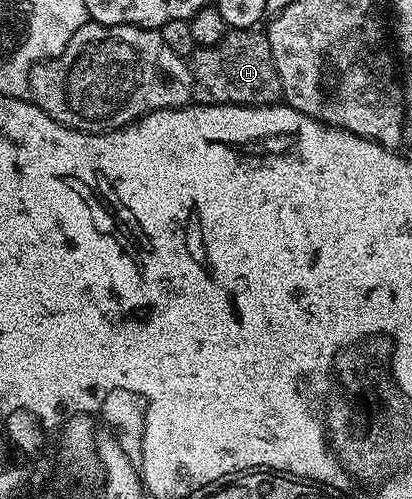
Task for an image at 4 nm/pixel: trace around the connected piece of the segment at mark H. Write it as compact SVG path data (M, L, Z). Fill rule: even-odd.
M227 30L216 45L197 48L188 62L194 82L194 99L199 104L269 107L282 99L282 86L272 61L272 49L261 30Z

